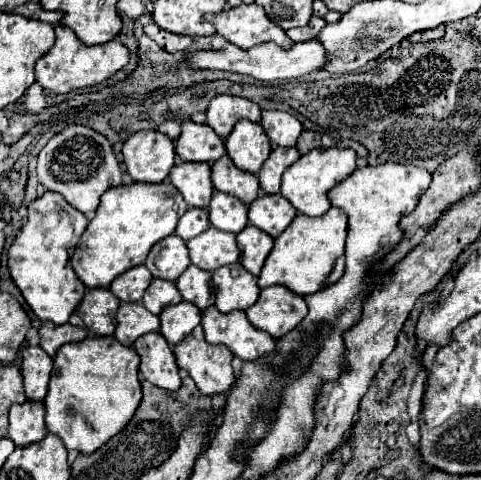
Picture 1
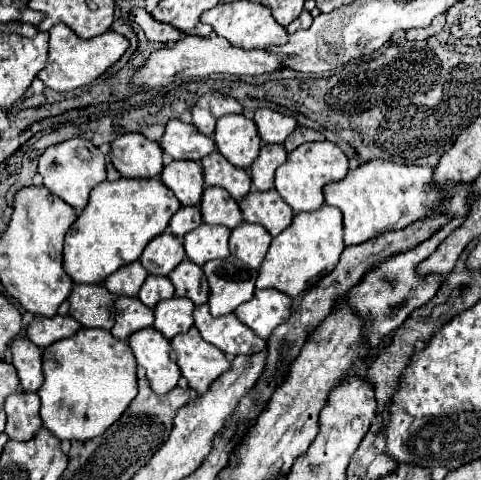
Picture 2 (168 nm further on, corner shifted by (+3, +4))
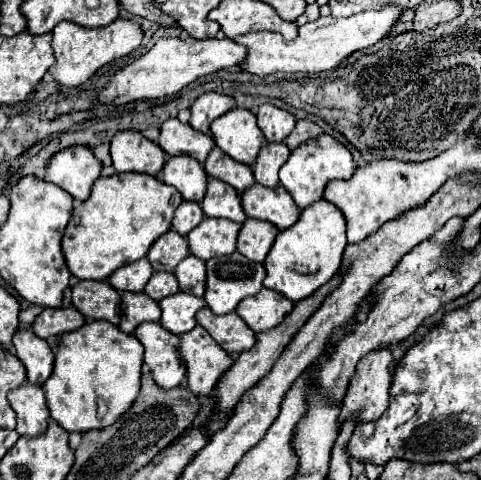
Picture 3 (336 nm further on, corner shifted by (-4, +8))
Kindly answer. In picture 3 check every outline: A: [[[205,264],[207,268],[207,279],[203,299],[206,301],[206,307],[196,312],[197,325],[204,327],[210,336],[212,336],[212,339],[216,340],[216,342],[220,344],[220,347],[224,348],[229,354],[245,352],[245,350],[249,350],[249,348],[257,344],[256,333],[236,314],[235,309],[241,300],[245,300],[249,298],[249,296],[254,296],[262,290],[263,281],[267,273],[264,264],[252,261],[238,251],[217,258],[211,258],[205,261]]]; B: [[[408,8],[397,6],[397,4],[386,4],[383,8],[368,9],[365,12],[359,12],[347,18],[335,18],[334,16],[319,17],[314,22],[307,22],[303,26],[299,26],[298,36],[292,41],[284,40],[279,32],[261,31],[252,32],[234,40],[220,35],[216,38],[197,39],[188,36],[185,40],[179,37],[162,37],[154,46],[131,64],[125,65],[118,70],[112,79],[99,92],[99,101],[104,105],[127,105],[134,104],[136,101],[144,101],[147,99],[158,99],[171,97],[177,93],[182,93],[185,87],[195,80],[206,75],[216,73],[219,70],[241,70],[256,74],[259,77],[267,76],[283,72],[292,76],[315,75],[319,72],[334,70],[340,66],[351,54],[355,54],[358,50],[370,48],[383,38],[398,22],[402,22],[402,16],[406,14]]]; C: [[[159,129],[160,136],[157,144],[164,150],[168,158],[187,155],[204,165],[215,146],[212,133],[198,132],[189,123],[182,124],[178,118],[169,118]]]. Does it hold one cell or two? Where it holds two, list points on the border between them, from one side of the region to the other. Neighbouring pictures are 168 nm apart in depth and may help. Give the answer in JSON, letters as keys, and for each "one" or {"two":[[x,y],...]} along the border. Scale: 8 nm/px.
{"A":{"two":[[206,305],[217,314],[235,311]]},"B":{"two":[[238,40],[246,49],[246,59],[238,69]]},"C":"one"}

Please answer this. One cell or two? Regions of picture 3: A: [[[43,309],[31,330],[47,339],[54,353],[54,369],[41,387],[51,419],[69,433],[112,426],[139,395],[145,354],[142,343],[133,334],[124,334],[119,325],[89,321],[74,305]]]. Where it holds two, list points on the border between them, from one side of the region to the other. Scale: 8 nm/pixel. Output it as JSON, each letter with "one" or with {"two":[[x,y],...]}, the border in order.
{"A":{"two":[[88,320],[72,331],[67,331],[60,336],[51,336],[47,339]]}}

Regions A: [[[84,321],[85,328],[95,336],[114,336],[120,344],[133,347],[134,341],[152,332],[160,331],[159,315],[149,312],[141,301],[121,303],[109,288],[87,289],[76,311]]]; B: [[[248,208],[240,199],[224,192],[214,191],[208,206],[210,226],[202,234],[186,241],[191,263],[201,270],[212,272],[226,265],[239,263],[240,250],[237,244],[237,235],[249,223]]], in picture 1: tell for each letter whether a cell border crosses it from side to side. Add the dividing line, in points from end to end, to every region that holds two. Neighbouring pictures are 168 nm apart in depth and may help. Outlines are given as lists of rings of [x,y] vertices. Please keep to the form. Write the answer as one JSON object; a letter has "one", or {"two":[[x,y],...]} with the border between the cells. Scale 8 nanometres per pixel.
{"A":{"two":[[121,303],[115,312],[113,335]]},"B":{"two":[[210,225],[224,231],[231,231],[236,235]]}}

